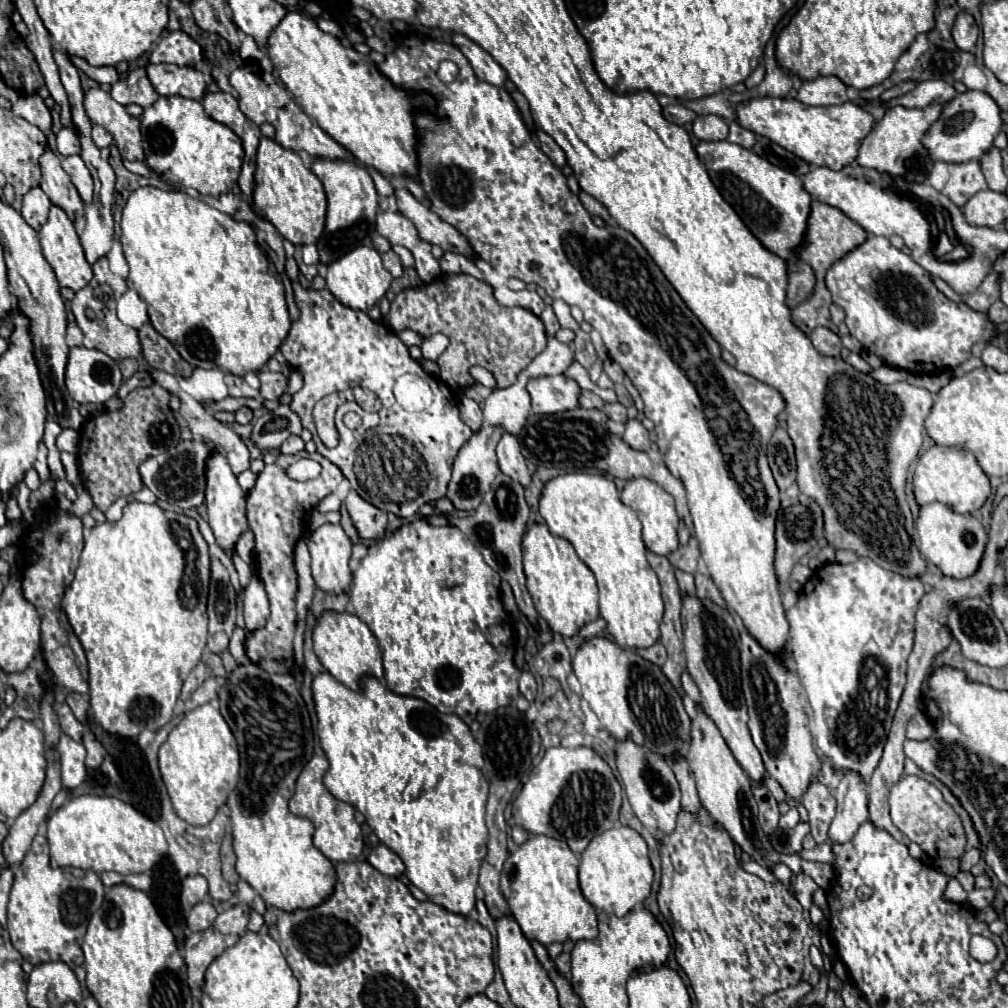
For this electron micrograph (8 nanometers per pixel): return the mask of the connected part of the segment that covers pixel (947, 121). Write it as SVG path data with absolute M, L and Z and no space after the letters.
M965 91L945 105L939 121L935 121L929 133L923 137L923 143L935 161L941 159L945 163L967 163L971 159L981 159L981 155L989 151L1001 127L1001 109L993 97L985 91Z

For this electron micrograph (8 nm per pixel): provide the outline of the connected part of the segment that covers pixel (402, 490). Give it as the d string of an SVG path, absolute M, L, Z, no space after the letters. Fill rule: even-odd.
M295 281L293 291L295 303L301 309L301 317L291 325L291 331L281 345L281 353L291 367L303 373L305 385L293 395L291 409L295 409L295 403L309 403L311 399L323 399L329 393L355 387L367 387L375 391L383 403L383 409L371 415L371 425L361 425L353 431L353 435L341 437L341 443L333 449L327 449L317 439L317 451L323 457L329 457L329 461L343 471L351 487L361 497L365 497L381 511L391 511L397 517L413 517L423 503L431 503L433 499L437 499L435 495L445 497L443 493L446 490L446 480L449 483L451 477L455 453L473 435L473 431L461 421L455 393L443 381L427 375L421 365L409 357L407 345L383 323L372 320L363 311L345 307L327 289L303 289ZM401 439L409 441L411 451L405 451L401 447Z

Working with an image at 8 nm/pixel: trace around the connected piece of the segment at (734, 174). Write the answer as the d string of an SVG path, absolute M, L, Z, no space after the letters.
M701 141L697 145L697 155L705 165L713 185L723 191L723 199L737 211L743 223L751 233L775 255L789 261L789 287L787 287L787 305L793 309L813 293L815 275L811 267L795 259L795 247L803 239L803 227L807 227L807 211L811 197L803 191L803 183L797 175L771 165L767 159L761 159L751 149L729 141Z

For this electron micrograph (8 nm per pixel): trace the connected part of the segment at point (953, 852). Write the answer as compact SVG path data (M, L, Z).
M905 775L899 783L891 789L891 819L897 829L909 837L909 841L917 843L931 859L945 859L945 857L961 857L965 853L965 831L955 815L955 811L945 803L941 791L919 779L915 775Z

